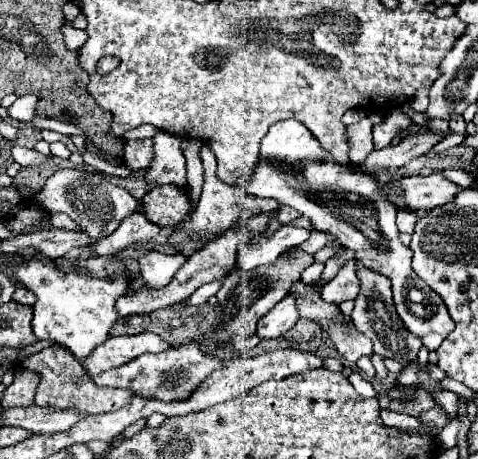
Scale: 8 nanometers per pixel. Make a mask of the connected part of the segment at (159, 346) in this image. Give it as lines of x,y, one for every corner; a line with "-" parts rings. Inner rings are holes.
143,332
137,336
111,336
85,360
85,370
89,372
89,376
95,376
105,370
123,366
141,354
163,352
167,348
171,348
171,344
151,332

